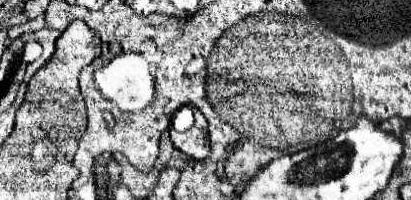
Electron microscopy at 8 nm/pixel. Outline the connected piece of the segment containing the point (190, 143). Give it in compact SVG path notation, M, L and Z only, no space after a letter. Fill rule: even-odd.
M192 108L192 110L194 110L194 126L182 134L170 128L170 138L172 138L172 144L184 154L192 156L194 160L204 160L210 154L208 122L198 108Z

